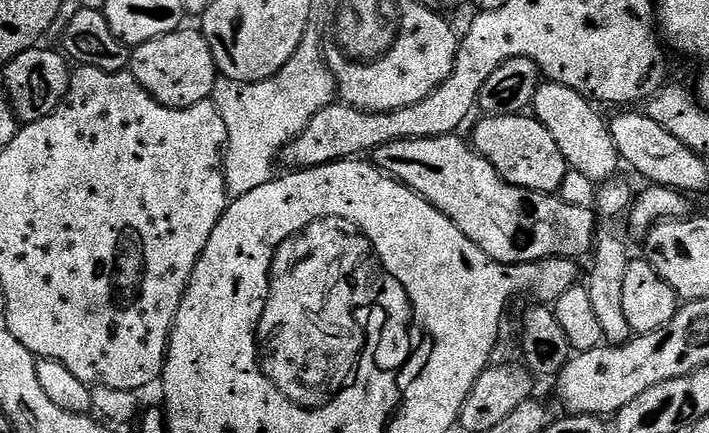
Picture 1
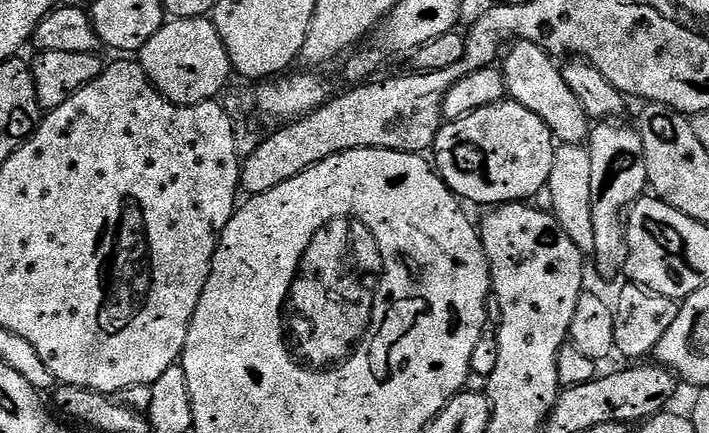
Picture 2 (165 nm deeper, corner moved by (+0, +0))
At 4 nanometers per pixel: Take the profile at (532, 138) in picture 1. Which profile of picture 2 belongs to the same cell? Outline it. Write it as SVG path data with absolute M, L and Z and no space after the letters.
M505 98L498 104L468 112L466 118L461 120L447 121L436 139L434 167L448 189L461 201L488 204L484 206L528 202L533 199L531 196L547 189L557 147L551 130L546 126L546 122L542 122L542 118L538 118L538 114L526 110L526 106L511 98Z

